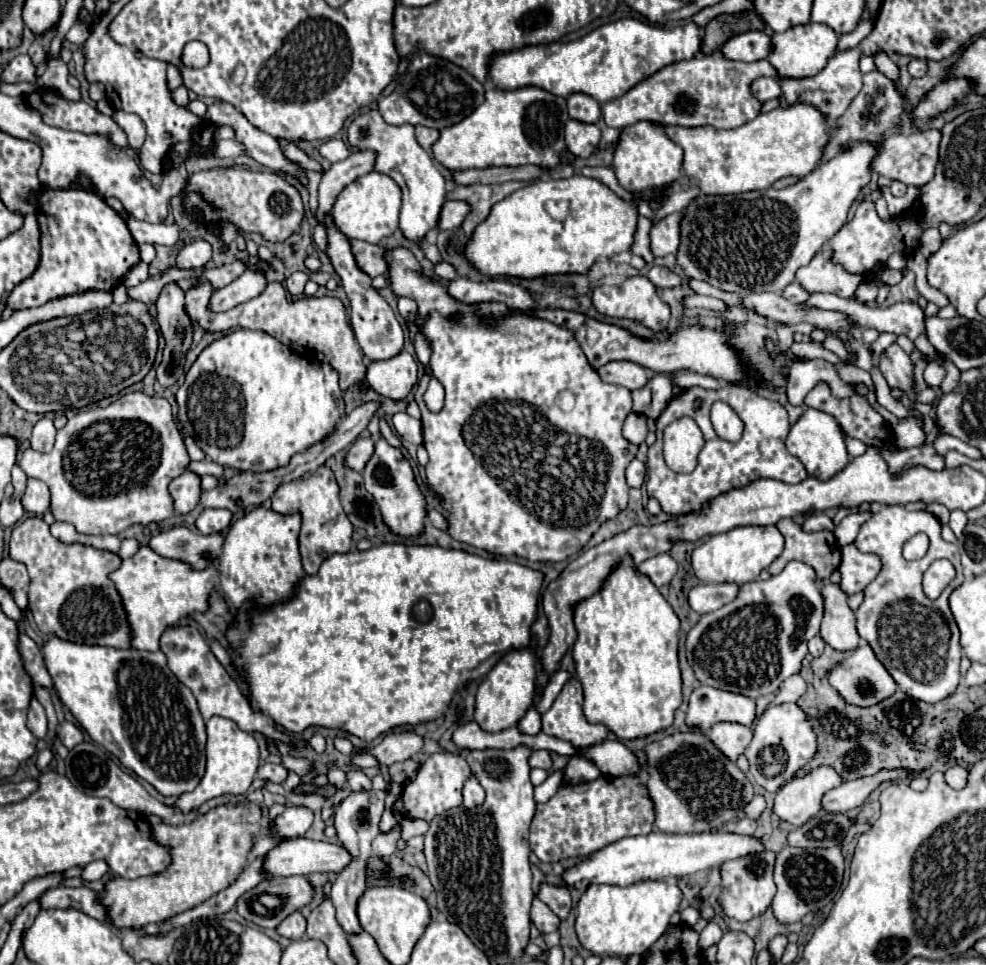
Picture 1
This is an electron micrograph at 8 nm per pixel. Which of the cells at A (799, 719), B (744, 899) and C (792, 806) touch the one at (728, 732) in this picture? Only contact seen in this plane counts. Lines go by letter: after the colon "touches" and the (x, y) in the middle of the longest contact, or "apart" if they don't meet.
A: touches (749, 742)
B: apart
C: apart

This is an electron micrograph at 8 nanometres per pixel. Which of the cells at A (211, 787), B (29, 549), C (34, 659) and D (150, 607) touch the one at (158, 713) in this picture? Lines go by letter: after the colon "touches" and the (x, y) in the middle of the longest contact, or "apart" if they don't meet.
A: touches (205, 764)
B: touches (89, 644)
C: touches (47, 669)
D: touches (145, 650)

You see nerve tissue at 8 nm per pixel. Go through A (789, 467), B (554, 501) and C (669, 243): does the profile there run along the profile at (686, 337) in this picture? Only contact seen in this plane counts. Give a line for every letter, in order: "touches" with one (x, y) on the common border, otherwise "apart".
A: touches (732, 383)
B: touches (569, 331)
C: apart

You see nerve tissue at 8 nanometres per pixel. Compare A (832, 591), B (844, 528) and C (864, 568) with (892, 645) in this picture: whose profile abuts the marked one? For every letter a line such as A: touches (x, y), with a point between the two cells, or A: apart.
A: touches (856, 627)
B: touches (860, 527)
C: touches (872, 554)

